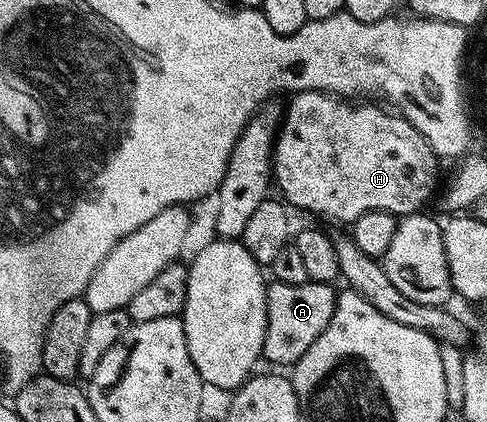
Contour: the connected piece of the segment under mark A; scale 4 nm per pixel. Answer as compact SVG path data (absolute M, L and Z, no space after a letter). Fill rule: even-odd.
M270 281L265 292L265 311L267 324L261 349L264 361L274 362L274 367L289 368L298 362L319 340L323 328L331 320L337 307L338 291L327 282L308 282L307 284L283 284ZM285 366L285 367L281 367Z

